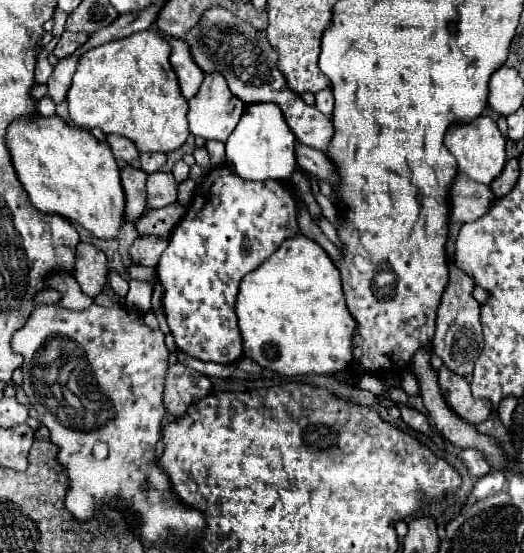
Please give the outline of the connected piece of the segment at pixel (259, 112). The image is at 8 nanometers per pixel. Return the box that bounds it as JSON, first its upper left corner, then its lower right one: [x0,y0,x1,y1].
[226,103,298,181]

